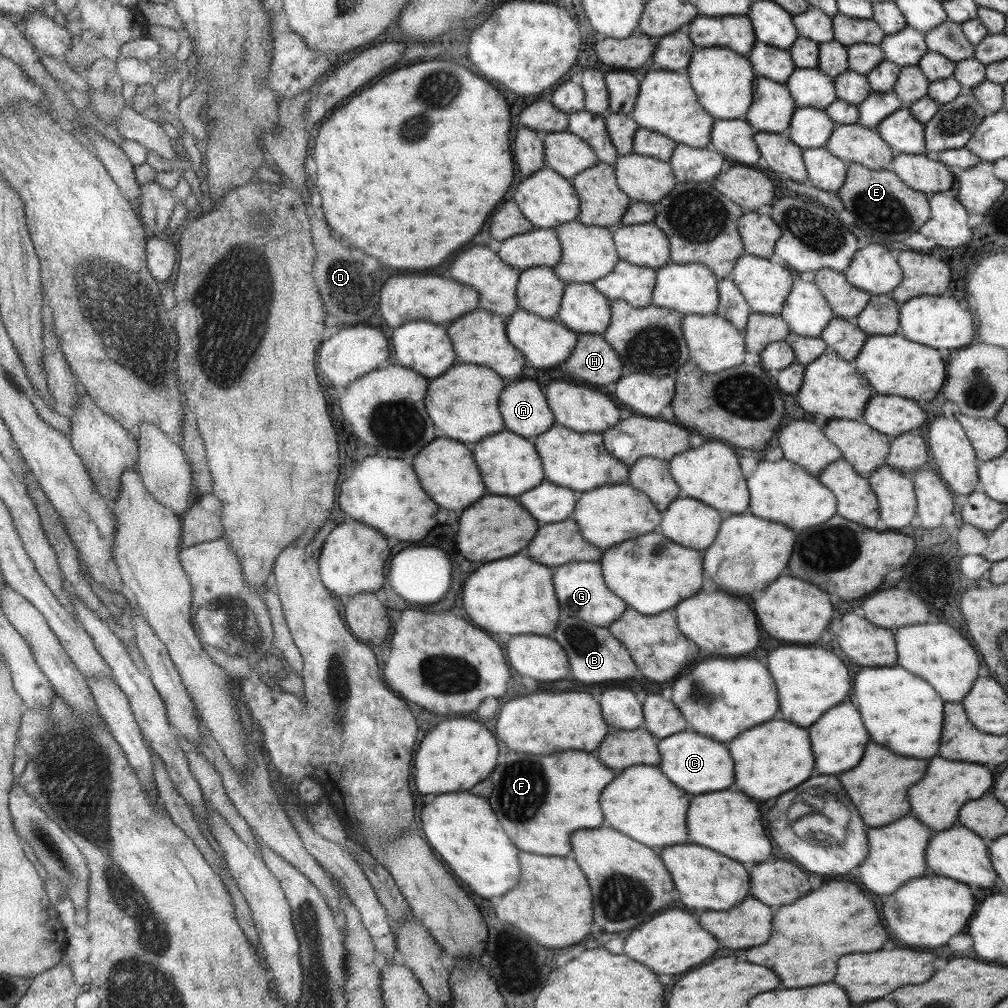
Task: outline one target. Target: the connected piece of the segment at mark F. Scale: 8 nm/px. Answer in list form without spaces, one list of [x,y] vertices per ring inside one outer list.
[[[563,750],[551,756],[533,754],[511,754],[503,764],[497,764],[491,772],[493,790],[489,794],[491,810],[495,812],[501,828],[509,840],[521,852],[541,854],[541,856],[565,856],[569,850],[569,836],[579,828],[599,828],[603,822],[597,798],[601,790],[613,780],[615,772],[603,766],[593,754],[583,750]]]

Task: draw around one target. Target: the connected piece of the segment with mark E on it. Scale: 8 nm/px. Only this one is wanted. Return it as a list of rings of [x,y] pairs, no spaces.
[[[848,164],[845,180],[835,193],[844,209],[849,211],[849,214],[854,214],[853,224],[857,224],[859,228],[869,228],[865,231],[856,229],[854,234],[857,250],[873,243],[876,238],[892,238],[893,241],[902,242],[910,234],[917,234],[920,226],[930,217],[928,196],[908,188],[892,171],[870,170],[861,164]]]

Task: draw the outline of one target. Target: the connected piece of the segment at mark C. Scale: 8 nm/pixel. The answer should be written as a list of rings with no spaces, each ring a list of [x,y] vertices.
[[[683,730],[679,734],[671,734],[669,738],[663,738],[657,743],[659,756],[661,756],[661,772],[681,790],[689,794],[703,794],[703,792],[715,792],[725,790],[733,780],[733,760],[727,752],[727,746],[721,742],[715,742],[707,736]]]

